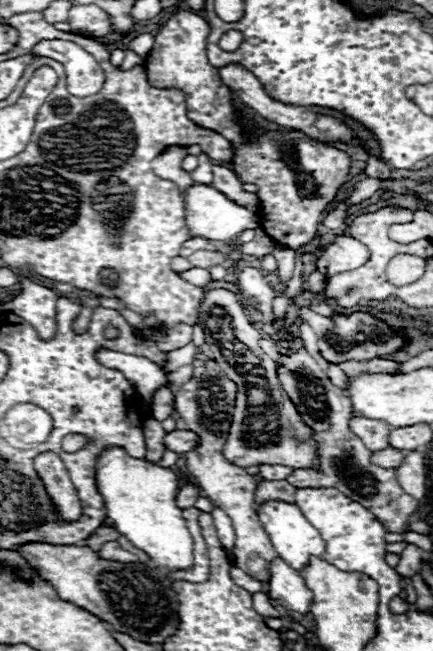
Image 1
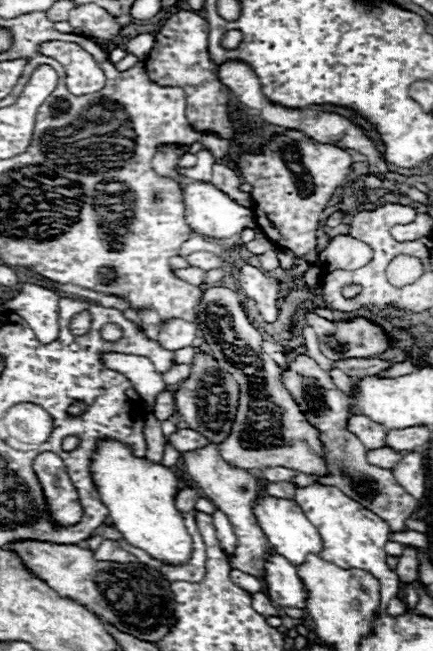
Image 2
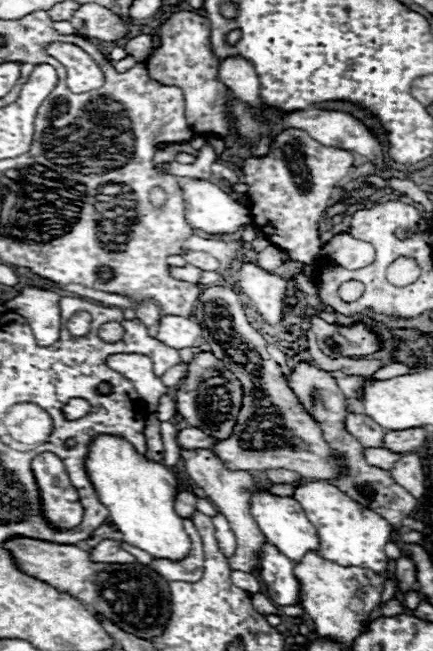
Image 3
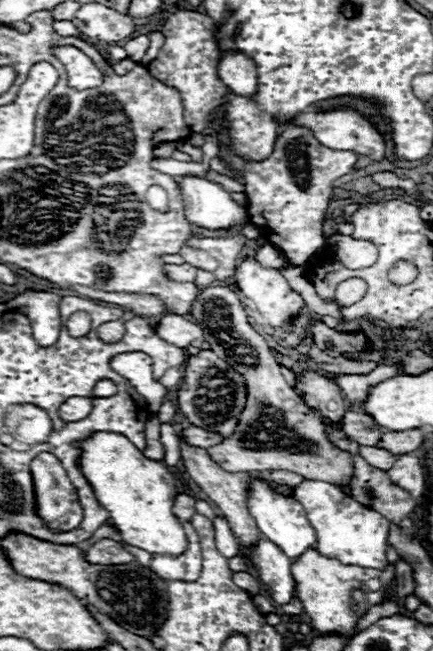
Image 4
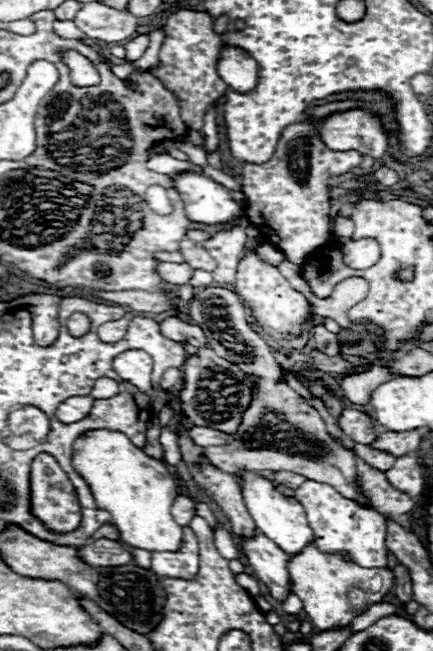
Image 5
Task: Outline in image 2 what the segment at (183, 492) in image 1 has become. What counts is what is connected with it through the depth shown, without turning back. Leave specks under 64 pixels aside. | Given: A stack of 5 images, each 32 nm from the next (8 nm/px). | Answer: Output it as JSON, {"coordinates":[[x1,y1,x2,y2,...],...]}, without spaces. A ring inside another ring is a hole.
{"coordinates":[[184,488,184,490,180,490,178,496,176,496,176,508,178,508,178,512,186,514,186,512,194,510,194,504,196,504,198,498,200,498,200,496,198,496,192,488]]}

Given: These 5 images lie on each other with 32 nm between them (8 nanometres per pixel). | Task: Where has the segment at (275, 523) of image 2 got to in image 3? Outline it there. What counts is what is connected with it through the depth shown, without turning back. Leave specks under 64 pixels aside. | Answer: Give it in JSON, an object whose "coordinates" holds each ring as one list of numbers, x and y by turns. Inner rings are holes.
{"coordinates":[[260,488,252,494,250,498,250,512,258,524,258,528,262,530,262,534,266,536,266,540,270,544,276,544,276,548,288,556,292,562,298,562,308,550,318,550,318,536,316,536,316,528,308,522,302,506,292,500,292,498,280,498,270,494,266,488]]}

